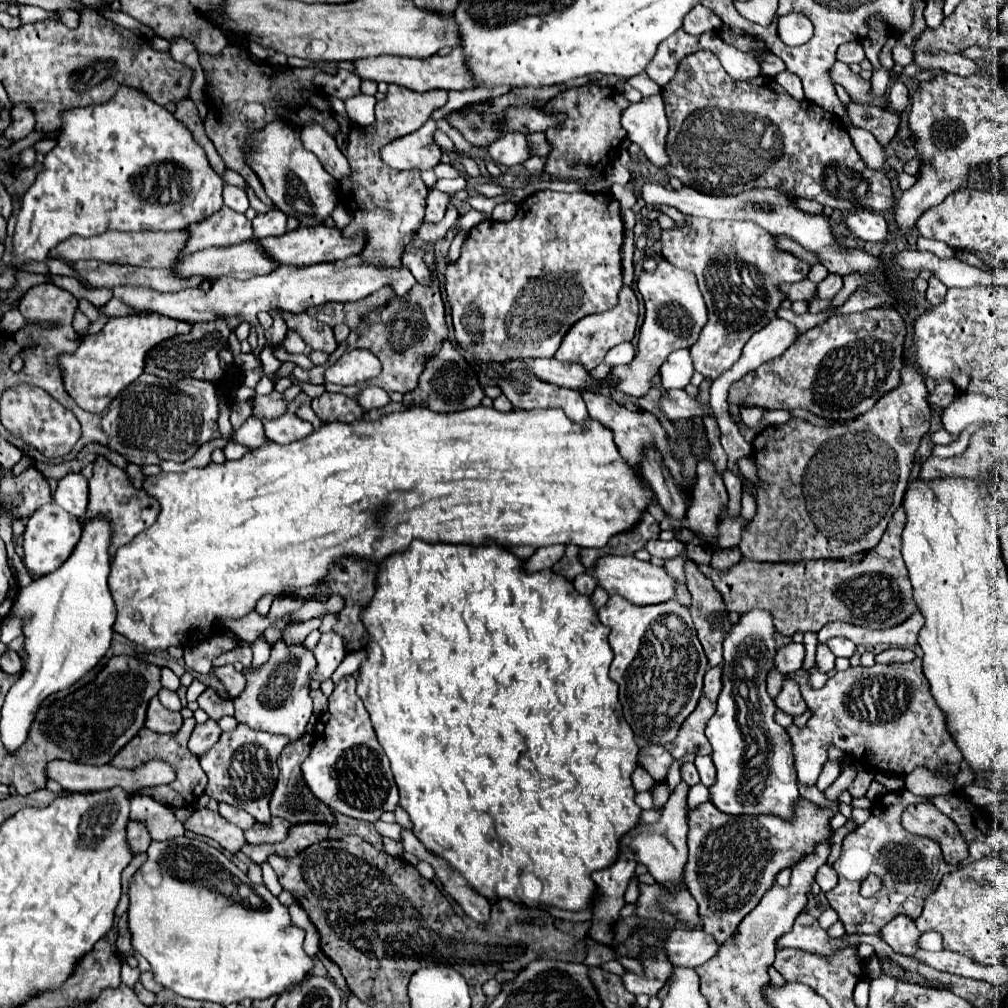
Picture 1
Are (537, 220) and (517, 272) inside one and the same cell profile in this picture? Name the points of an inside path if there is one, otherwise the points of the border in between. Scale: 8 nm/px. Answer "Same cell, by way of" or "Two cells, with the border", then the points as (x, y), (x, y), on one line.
Same cell, by way of (533, 250)

